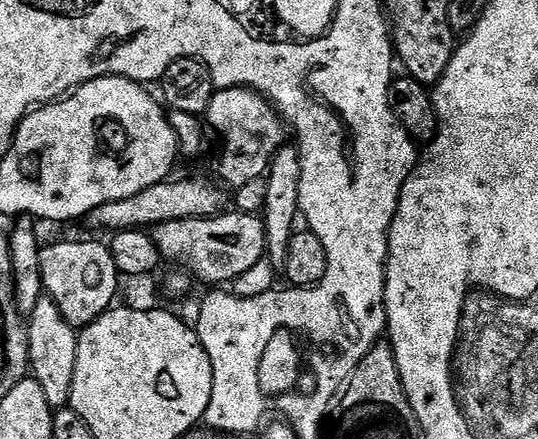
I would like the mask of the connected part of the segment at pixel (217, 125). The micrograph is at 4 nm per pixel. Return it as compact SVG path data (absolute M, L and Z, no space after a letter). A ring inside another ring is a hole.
M244 86L217 90L214 93L207 111L207 125L216 137L218 134L225 141L219 178L229 188L240 188L243 184L251 184L251 180L265 178L274 156L287 142L286 123L274 110L272 102L256 90Z

